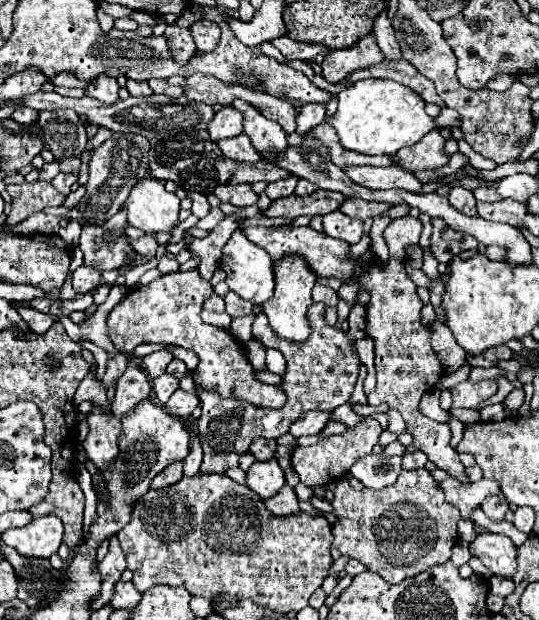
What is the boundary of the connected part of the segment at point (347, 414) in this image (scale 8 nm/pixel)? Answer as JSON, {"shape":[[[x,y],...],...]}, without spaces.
{"shape":[[[343,404],[343,406],[333,410],[333,420],[339,420],[339,422],[343,422],[347,426],[355,426],[361,420],[361,416],[353,412],[351,404]]]}

